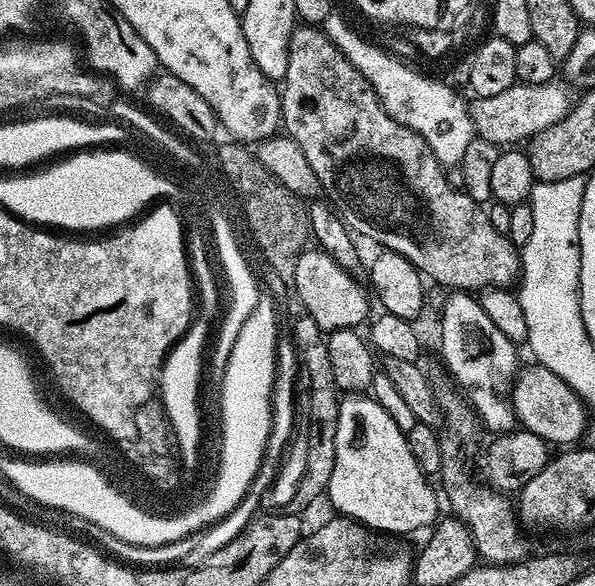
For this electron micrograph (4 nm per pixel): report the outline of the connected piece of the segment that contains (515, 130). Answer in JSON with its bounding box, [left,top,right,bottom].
[468,82,571,146]

